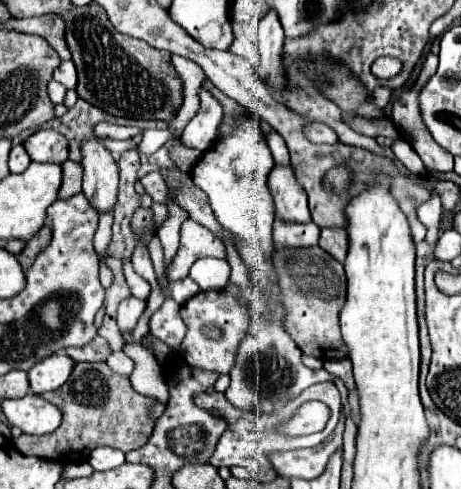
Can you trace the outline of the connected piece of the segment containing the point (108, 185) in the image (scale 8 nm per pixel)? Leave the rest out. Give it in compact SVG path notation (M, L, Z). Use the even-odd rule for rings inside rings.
M95 136L81 144L83 192L97 212L105 212L117 202L119 172L109 150Z

